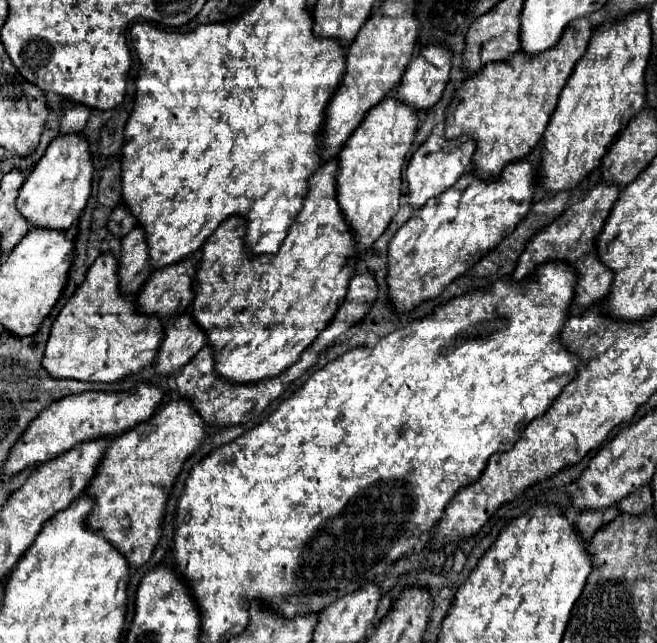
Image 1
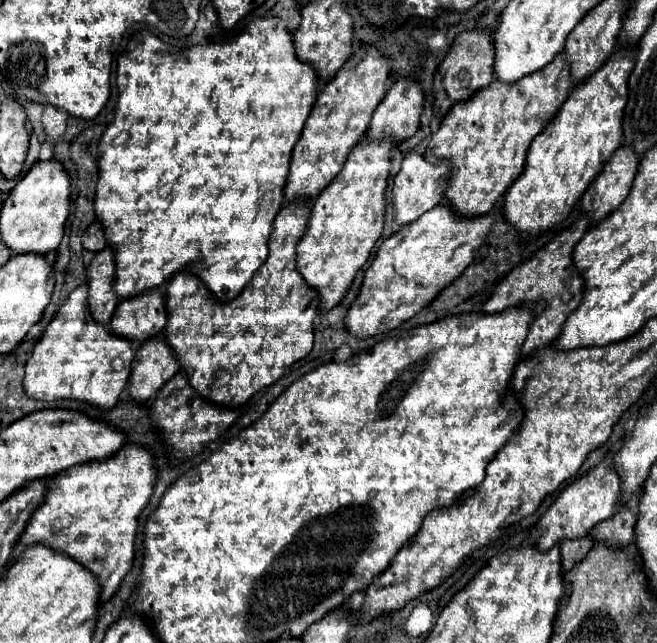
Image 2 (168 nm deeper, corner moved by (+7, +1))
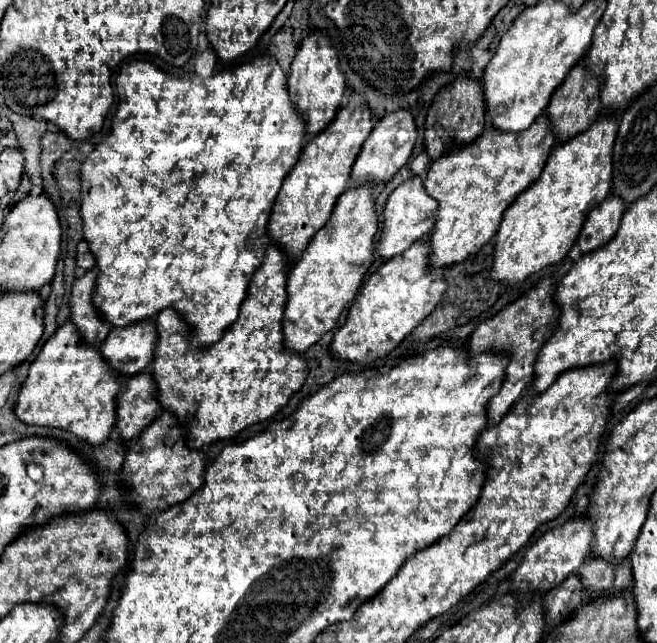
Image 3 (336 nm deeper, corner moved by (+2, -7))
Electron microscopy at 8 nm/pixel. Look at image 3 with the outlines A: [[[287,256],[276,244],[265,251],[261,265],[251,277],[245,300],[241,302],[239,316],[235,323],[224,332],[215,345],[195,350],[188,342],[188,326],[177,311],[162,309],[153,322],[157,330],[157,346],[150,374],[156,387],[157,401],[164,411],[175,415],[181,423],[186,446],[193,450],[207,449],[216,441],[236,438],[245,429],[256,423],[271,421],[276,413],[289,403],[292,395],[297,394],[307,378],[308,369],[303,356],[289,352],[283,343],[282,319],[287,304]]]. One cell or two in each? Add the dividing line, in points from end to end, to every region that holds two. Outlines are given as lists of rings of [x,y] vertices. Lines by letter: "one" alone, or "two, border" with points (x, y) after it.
A: one

